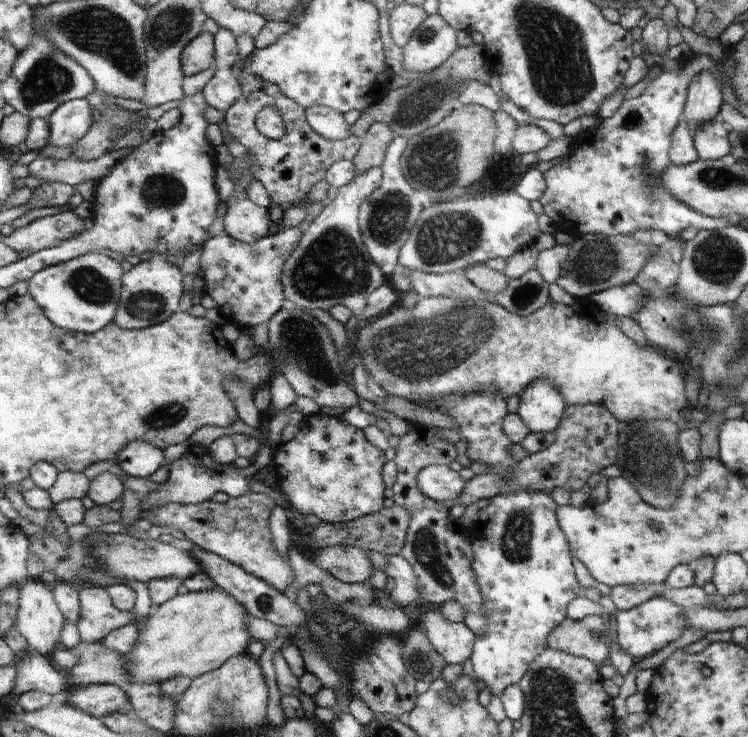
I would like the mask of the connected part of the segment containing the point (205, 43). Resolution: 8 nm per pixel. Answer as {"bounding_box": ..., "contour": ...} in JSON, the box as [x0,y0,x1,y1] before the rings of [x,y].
{"bounding_box":[182,31,215,76],"contour":[[[203,31],[182,52],[184,76],[192,76],[215,64],[215,39],[212,33]]]}

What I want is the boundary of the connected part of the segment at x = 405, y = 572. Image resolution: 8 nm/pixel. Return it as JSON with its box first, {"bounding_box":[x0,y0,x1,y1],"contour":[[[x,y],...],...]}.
{"bounding_box":[384,554,422,608],"contour":[[[400,554],[388,555],[387,560],[384,572],[395,582],[394,589],[389,594],[392,602],[402,608],[422,602],[412,565]]]}

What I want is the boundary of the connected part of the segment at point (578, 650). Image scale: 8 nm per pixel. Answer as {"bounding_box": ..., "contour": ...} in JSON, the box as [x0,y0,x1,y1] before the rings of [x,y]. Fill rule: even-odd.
{"bounding_box":[547,615,608,665],"contour":[[[588,615],[580,620],[566,618],[547,636],[547,646],[575,657],[588,659],[595,665],[602,665],[602,662],[608,658],[608,632],[600,615]]]}

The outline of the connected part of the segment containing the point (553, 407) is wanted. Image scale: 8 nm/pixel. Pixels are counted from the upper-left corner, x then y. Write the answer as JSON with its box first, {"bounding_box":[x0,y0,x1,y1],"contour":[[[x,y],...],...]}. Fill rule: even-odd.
{"bounding_box":[517,377,567,433],"contour":[[[550,377],[536,379],[520,395],[517,415],[531,432],[549,433],[558,428],[567,400]]]}

